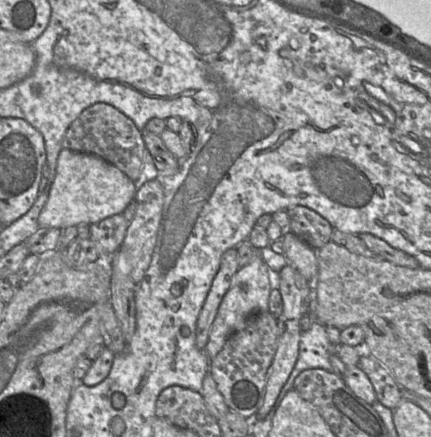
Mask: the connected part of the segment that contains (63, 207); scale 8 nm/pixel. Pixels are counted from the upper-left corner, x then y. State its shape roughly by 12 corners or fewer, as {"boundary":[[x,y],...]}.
{"boundary":[[63,148],[40,228],[97,223],[134,200],[134,181]]}

